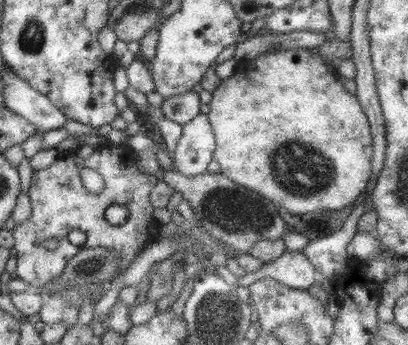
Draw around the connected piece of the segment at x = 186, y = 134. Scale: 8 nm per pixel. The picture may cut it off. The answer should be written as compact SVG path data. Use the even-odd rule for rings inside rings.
M200 113L182 127L180 139L170 157L173 171L184 177L194 177L206 172L212 160L215 139L206 114Z

